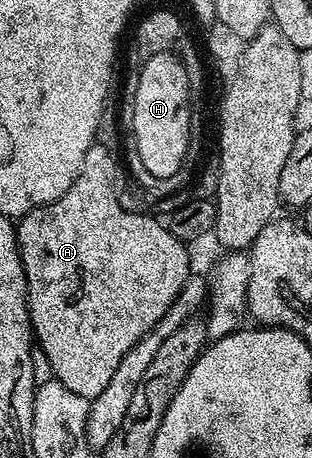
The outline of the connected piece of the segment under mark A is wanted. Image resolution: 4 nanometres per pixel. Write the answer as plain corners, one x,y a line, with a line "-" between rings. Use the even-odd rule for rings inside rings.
101,144
90,146
82,161
82,171
76,176
72,188
68,188
68,192
64,192
60,200
52,200
52,204
44,204
17,219
16,222
18,251
22,257
22,267
26,277
26,302
30,306
30,328
36,339
36,345
44,348
44,356
48,356
48,364
52,364
52,372
57,382
64,384
64,388
72,388
76,396
84,396
91,400
100,396
104,388
108,388
108,380
112,380
112,372
116,372
116,364
120,364
123,356
154,328
160,316
164,316
164,312
172,308
176,296
180,296
180,288
184,288
184,284
192,276
190,254
186,251
189,250
187,243
172,236
158,218
156,220
146,214
133,214
118,203
118,194
114,191
114,177
118,174
118,164
120,168
119,159
117,160
110,155
108,147

